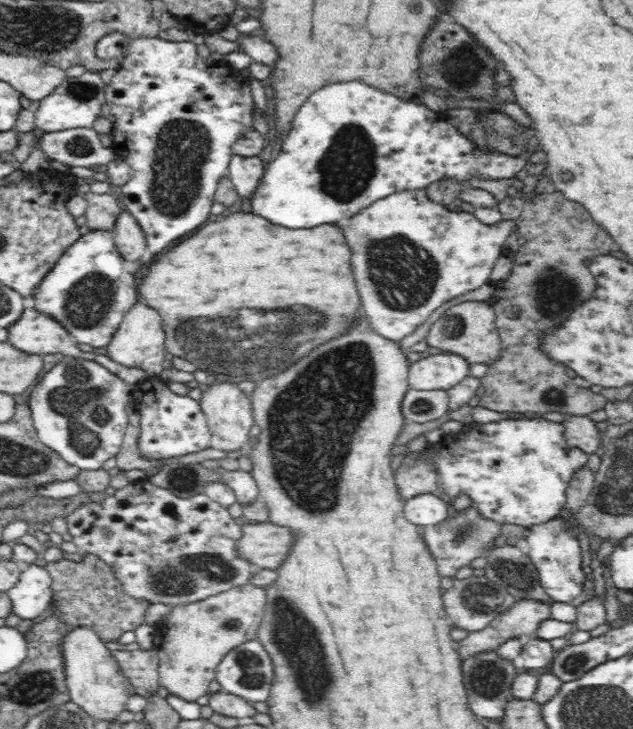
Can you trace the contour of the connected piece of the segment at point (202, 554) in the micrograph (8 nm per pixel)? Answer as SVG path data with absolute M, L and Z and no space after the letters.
M146 478L128 483L102 502L82 505L65 522L80 553L100 558L115 571L128 595L145 599L150 604L164 603L176 607L206 600L251 583L252 577L261 570L239 552L242 521L232 519L227 508L210 500L205 494L180 499L168 489L152 485Z

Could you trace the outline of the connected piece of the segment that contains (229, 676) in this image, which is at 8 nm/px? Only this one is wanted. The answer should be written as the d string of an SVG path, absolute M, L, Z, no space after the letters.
M258 639L248 640L225 654L214 669L214 679L226 693L241 696L252 703L267 702L274 680L274 666L261 642Z

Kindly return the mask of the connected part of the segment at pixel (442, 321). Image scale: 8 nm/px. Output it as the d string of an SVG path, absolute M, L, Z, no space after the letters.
M468 300L448 308L425 336L429 346L463 356L470 364L492 367L501 355L500 337L494 325L494 311L488 301Z

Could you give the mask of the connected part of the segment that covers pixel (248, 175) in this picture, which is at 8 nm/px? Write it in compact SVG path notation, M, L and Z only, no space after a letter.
M234 155L227 170L235 191L240 196L252 196L259 187L260 180L265 174L264 166L258 157L242 158Z

